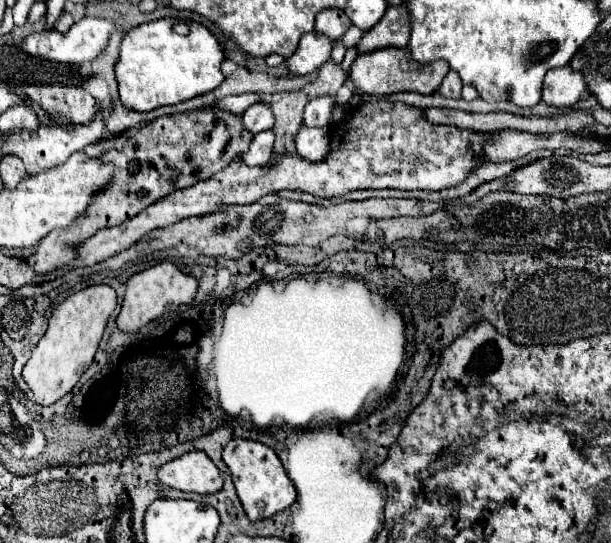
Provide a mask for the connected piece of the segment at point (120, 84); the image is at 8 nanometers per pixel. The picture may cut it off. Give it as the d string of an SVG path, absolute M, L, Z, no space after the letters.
M161 18L141 24L125 34L115 62L115 80L119 100L127 110L143 112L179 104L197 94L207 94L223 82L219 68L223 62L223 48L217 38L197 22L189 24L189 34L179 36L173 32L173 24L177 24L177 20Z

